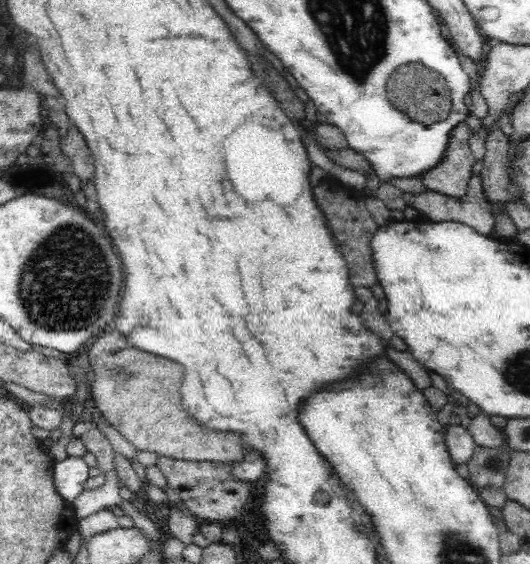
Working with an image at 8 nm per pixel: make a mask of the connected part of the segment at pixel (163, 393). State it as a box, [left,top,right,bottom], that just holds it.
[88,331,245,463]

